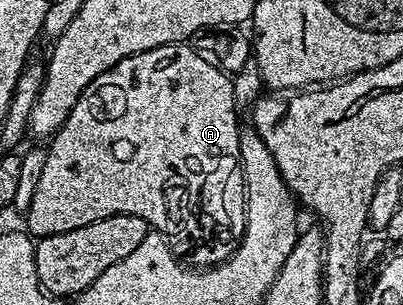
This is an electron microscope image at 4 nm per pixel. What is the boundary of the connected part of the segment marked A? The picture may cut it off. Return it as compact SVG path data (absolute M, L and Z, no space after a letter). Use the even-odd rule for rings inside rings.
M176 43L173 45L158 45L149 51L141 51L140 53L129 55L125 59L121 59L121 63L117 63L109 71L97 75L97 79L93 79L93 83L89 83L89 87L85 87L85 91L81 91L81 95L77 99L73 111L69 111L65 123L50 138L49 144L46 146L47 158L45 159L45 167L41 170L41 179L37 182L37 188L33 191L33 201L29 203L29 207L25 211L25 217L27 217L27 225L25 224L26 232L30 233L32 238L35 239L48 237L49 235L64 233L65 231L73 231L77 227L85 227L85 223L97 223L97 219L105 219L109 215L117 215L120 213L121 215L137 215L141 219L145 219L148 226L157 233L162 233L164 229L171 229L171 239L188 237L191 241L212 241L215 245L221 244L222 241L235 241L231 243L242 242L244 240L241 235L243 217L239 217L239 193L235 193L235 185L239 185L239 174L243 172L243 169L235 169L235 134L241 131L241 124L239 124L239 117L235 114L235 109L237 110L237 102L233 95L232 78L224 73L211 58L204 57L203 54L195 48L194 44Z

